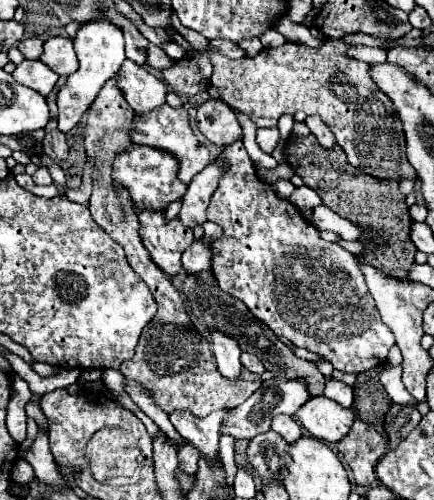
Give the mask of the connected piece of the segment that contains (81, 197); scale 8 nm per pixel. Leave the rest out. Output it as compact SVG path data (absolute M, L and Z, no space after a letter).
M87 163L85 165L85 171L83 171L83 185L79 189L65 189L65 195L75 201L75 203L83 203L87 205L89 203L89 197L91 197L91 165Z

